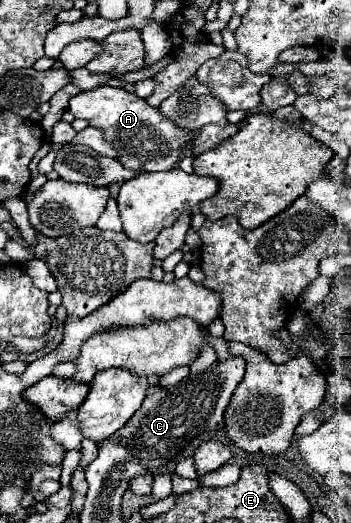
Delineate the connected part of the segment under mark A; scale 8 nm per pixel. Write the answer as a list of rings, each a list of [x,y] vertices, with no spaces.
[[[97,87],[83,91],[69,101],[69,111],[77,119],[89,121],[91,127],[105,135],[105,141],[119,153],[119,163],[131,171],[169,171],[183,157],[185,147],[199,131],[181,129],[167,119],[157,107],[151,107],[145,99],[129,93],[121,87]]]

